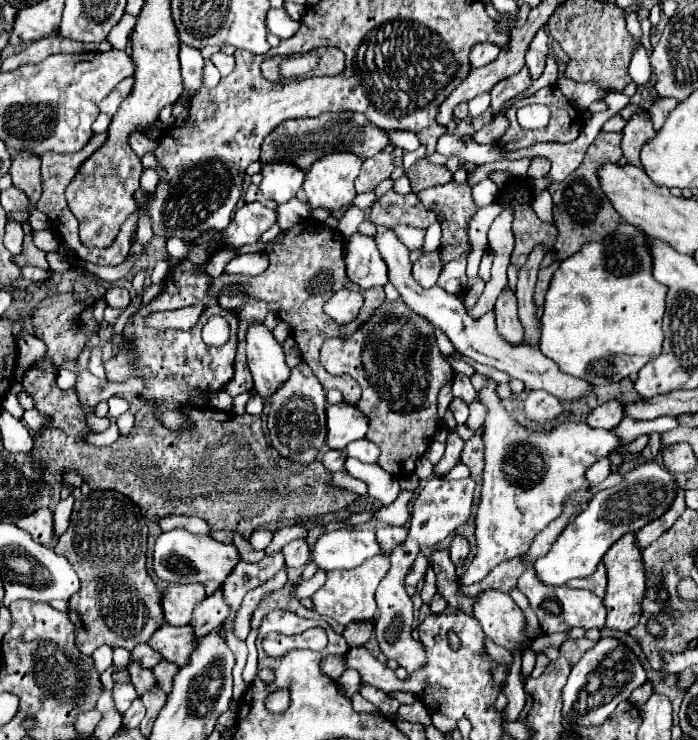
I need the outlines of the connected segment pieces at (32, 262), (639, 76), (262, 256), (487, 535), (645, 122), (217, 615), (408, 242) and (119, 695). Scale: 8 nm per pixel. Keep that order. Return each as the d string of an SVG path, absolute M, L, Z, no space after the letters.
M24 236L24 244L22 244L22 252L12 256L12 262L18 266L18 268L24 268L24 266L38 266L38 268L44 268L48 270L48 262L46 262L46 252L38 250L32 242L32 236Z
M642 44L638 46L630 62L628 73L638 86L645 86L650 79L650 61Z
M254 252L236 256L224 268L224 274L244 274L244 276L258 276L269 265L269 260L264 252Z
M488 380L488 384L480 390L480 402L488 408L486 420L484 420L484 480L482 480L482 496L476 510L476 556L472 564L468 566L466 574L458 578L458 584L476 584L486 578L486 574L498 566L504 560L512 560L516 556L522 556L528 546L532 544L532 538L548 526L556 516L560 516L564 498L570 492L576 492L580 488L588 488L590 482L586 480L584 472L598 462L600 458L608 456L614 448L620 446L620 438L610 430L590 428L584 422L564 422L552 430L532 432L524 428L520 422L516 422L500 404L500 398L496 394L496 380Z
M646 110L636 112L626 122L622 134L624 134L624 138L622 138L624 158L628 160L628 164L640 166L640 148L644 146L644 142L648 142L648 138L652 138L656 134L656 130L652 128L650 114Z
M218 590L196 606L196 610L192 612L190 626L192 626L194 634L198 638L202 638L204 634L218 630L222 626L222 620L226 618L226 614L228 614L228 606L226 606L224 598L220 596L220 590Z
M394 226L394 232L398 236L398 240L412 252L412 250L418 250L422 248L422 242L424 242L424 230L416 230L416 228L410 228L410 226Z
M130 682L114 684L112 698L114 698L114 706L116 706L116 710L122 714L122 712L136 700L136 690L134 690L134 686L132 686Z

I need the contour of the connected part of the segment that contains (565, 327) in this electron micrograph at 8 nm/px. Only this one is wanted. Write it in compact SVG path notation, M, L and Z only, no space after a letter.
M620 222L612 238L598 244L590 242L580 254L566 258L554 272L540 318L540 352L554 360L564 374L582 378L592 386L614 384L634 376L646 362L660 354L666 290L652 278L652 256L646 240L642 230Z

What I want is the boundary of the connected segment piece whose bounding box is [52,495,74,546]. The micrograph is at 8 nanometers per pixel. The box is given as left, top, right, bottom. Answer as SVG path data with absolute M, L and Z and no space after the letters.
M70 495L66 500L60 500L60 504L54 510L54 534L56 538L52 540L52 546L58 542L58 538L66 532L68 528L68 518L70 518L70 510L74 505L74 498Z

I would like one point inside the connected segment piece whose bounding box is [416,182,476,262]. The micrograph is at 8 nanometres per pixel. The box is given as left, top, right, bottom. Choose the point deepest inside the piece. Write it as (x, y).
(453, 200)

